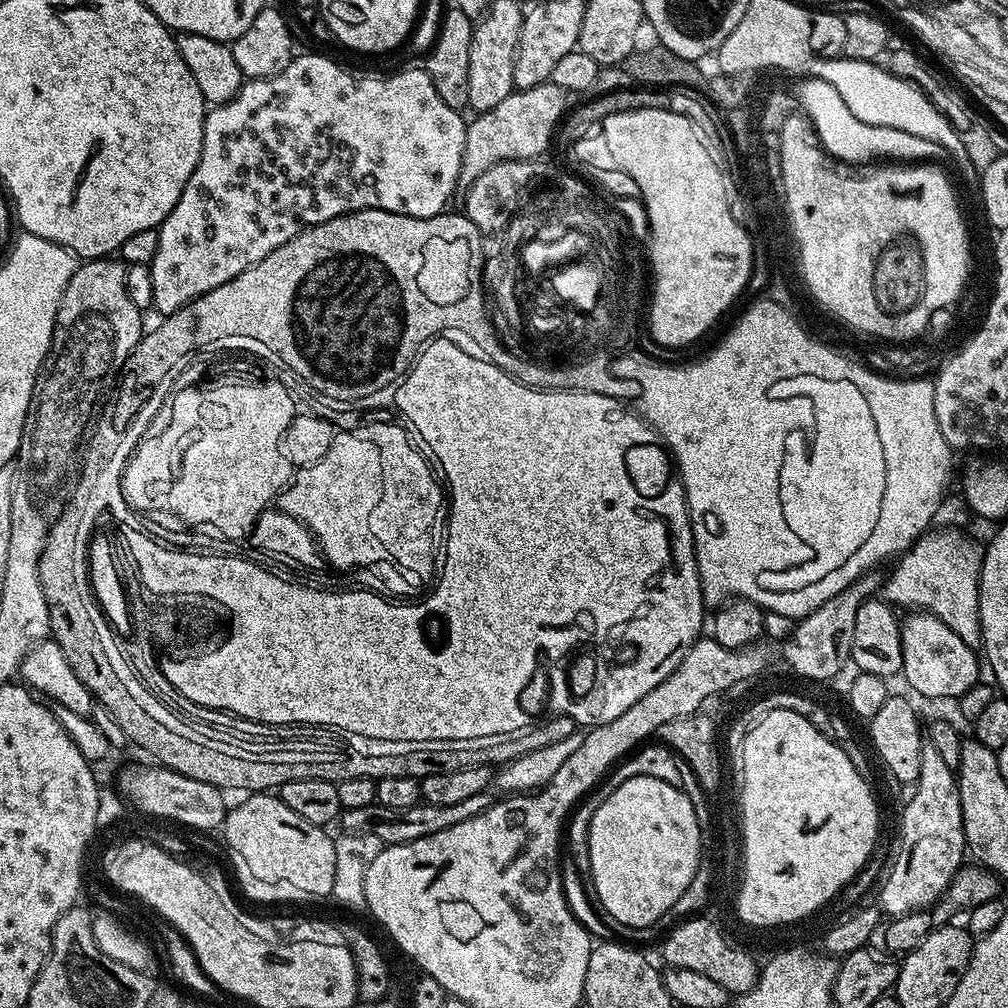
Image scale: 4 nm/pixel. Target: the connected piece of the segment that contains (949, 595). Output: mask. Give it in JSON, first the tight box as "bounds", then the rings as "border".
{"bounds":[882,527,982,646],"border":[[[937,527],[929,530],[912,543],[912,547],[895,561],[893,570],[882,584],[882,596],[897,609],[923,610],[933,612],[962,642],[973,646],[980,644],[980,562],[982,559],[981,545],[976,545],[959,527]]]}

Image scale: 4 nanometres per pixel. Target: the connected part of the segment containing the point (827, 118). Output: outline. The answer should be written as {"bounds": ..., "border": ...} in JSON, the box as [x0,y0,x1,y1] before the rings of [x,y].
{"bounds":[794,78,947,163],"border":[[[807,78],[800,83],[802,84],[794,93],[798,97],[801,109],[814,125],[821,147],[827,149],[837,160],[843,160],[844,163],[867,163],[886,159],[904,162],[931,160],[930,158],[947,159],[945,148],[936,142],[893,127],[871,126],[870,123],[854,117],[838,92],[834,90],[834,86],[830,86],[829,83],[822,82],[821,79]]]}

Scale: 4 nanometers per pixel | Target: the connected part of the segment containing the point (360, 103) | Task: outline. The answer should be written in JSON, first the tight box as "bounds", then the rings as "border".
{"bounds":[150,55,468,317],"border":[[[297,55],[290,66],[286,66],[286,70],[270,78],[248,80],[233,100],[215,105],[204,117],[202,154],[198,158],[198,166],[194,174],[190,174],[190,182],[186,182],[182,198],[178,198],[174,210],[170,210],[158,229],[158,254],[154,254],[150,265],[154,278],[152,308],[160,311],[161,317],[174,314],[194,298],[214,290],[214,286],[222,286],[222,282],[230,282],[242,274],[242,270],[262,262],[266,254],[290,242],[290,238],[294,238],[310,224],[321,224],[330,218],[338,218],[348,212],[361,212],[367,208],[380,208],[384,212],[413,216],[419,220],[441,215],[449,207],[448,199],[451,198],[452,191],[460,184],[462,150],[466,146],[468,129],[465,117],[460,116],[463,115],[457,109],[446,106],[446,102],[438,98],[438,90],[434,90],[434,82],[430,82],[430,74],[423,67],[408,68],[393,76],[355,76],[342,65],[335,64],[328,56]]]}

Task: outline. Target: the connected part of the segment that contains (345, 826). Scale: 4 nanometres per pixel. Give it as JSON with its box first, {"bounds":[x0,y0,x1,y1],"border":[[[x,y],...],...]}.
{"bounds":[338,791,494,846],"border":[[[491,791],[479,792],[471,798],[466,798],[463,802],[458,802],[453,806],[434,806],[419,802],[414,807],[398,809],[381,806],[372,803],[362,808],[343,809],[338,818],[341,829],[347,832],[374,834],[386,846],[389,844],[405,844],[416,841],[418,838],[429,837],[430,834],[440,830],[449,829],[450,826],[466,822],[466,819],[476,817],[491,808],[494,803],[494,796]]]}

